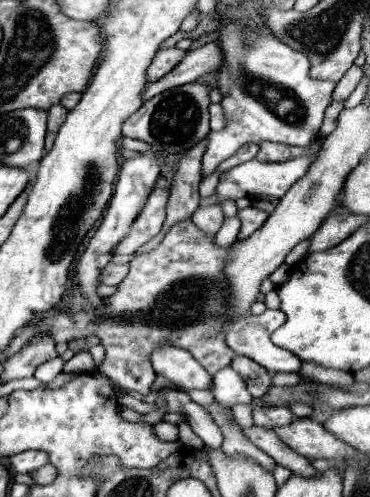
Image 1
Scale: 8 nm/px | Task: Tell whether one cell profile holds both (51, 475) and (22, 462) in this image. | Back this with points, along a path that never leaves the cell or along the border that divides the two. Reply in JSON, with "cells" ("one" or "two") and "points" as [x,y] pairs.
{"cells":"two","points":[[29,474],[39,469],[39,467],[44,467],[47,463],[49,463]]}

